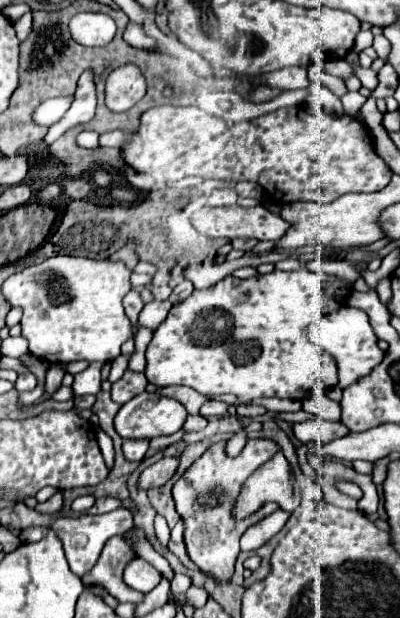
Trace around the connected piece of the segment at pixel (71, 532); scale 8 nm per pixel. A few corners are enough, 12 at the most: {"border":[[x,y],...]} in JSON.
{"border":[[124,509],[50,525],[70,571],[86,575],[114,535],[132,529]]}

